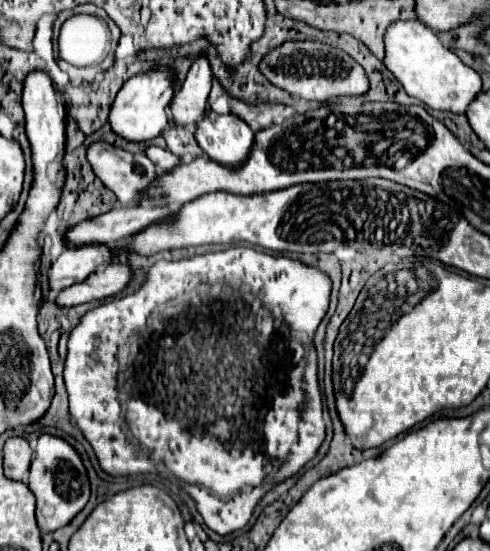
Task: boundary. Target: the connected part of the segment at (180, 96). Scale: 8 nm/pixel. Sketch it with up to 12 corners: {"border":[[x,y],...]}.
{"border":[[201,56],[171,102],[179,126],[203,114],[211,68]]}

